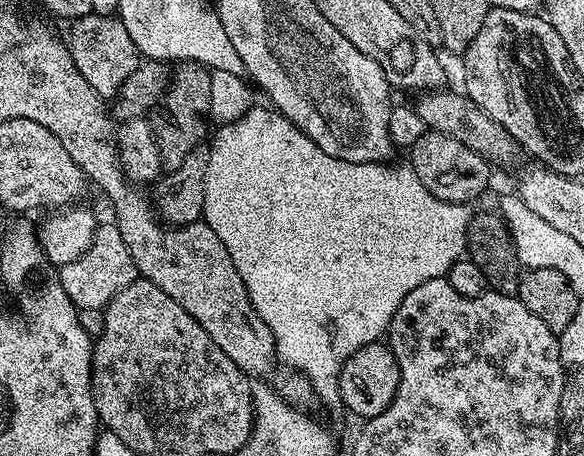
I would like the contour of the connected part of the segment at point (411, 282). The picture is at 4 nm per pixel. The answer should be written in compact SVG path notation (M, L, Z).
M252 107L245 115L243 115L238 121L231 122L229 125L222 125L216 131L217 134L213 137L213 146L208 146L207 152L209 155L209 162L205 164L205 190L203 191L203 221L210 225L214 229L215 234L219 235L219 239L223 243L223 247L227 247L227 251L231 255L231 259L235 263L235 267L239 271L239 275L243 279L243 283L247 287L249 292L249 298L251 303L255 307L255 311L263 319L263 323L267 323L267 327L273 332L273 338L275 339L275 347L277 348L278 358L282 362L286 361L290 366L290 370L296 371L301 376L307 378L310 384L313 385L313 392L318 398L321 397L325 401L338 400L337 396L337 380L341 374L341 365L347 363L347 359L351 355L355 355L355 351L359 351L359 347L367 347L374 343L380 342L382 338L388 334L389 324L391 319L395 315L395 311L399 311L399 303L403 303L403 299L407 299L407 295L411 291L415 291L415 287L421 286L422 283L427 283L427 279L435 279L436 277L444 277L448 274L451 266L456 261L462 260L463 254L466 252L466 240L467 227L469 226L469 219L471 216L471 209L469 205L456 205L455 203L447 203L443 199L439 199L435 195L431 195L431 191L427 191L427 187L423 187L423 183L419 183L419 175L415 175L415 171L405 163L402 165L393 165L394 163L382 163L379 161L368 161L367 163L351 163L350 161L344 161L343 159L335 159L331 155L327 155L323 151L319 151L317 144L310 139L309 136L302 131L302 129L296 129L284 115L277 112L272 107L264 107L265 109L259 109L259 107Z

